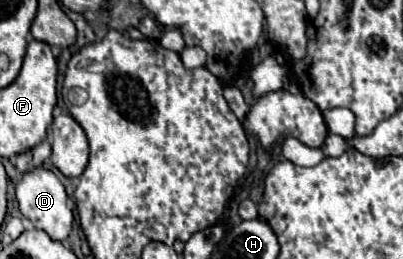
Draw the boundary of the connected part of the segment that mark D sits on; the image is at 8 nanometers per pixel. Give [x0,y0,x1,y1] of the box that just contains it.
[17,169,73,241]

